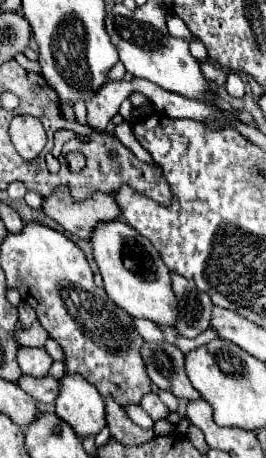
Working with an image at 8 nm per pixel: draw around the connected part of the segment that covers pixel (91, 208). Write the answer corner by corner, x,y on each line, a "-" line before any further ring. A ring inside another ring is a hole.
57,188
53,196
43,200
43,212
61,224
63,230
83,240
89,240
99,224
107,220
119,220
121,216
119,204
113,200
113,196
95,194
91,202
71,202
67,188

